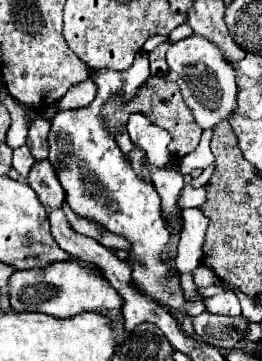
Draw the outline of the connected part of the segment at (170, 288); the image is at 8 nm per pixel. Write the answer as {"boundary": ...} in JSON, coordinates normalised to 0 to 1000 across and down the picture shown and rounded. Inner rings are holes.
{"boundary":[[[534,144],[511,161],[511,177],[481,199],[374,191],[359,205],[370,205],[355,211],[370,235],[366,277],[313,305],[214,310],[214,327],[198,332],[183,371],[183,399],[191,399],[183,443],[206,460],[214,488],[252,532],[252,560],[298,598],[359,609],[397,632],[420,632],[427,643],[466,648],[473,659],[496,665],[504,676],[496,731],[511,737],[519,792],[534,792],[550,814],[565,814],[573,825],[603,831],[641,853],[695,864],[718,859],[725,875],[756,875],[779,864],[771,831],[718,837],[702,825],[687,770],[611,720],[611,698],[634,687],[641,670],[641,637],[611,598],[611,543],[595,537],[580,504],[557,504],[542,488],[511,476],[496,443],[481,438],[481,427],[466,427],[435,382],[405,371],[397,343],[382,338],[374,321],[382,294],[427,260],[427,233],[435,244],[450,244],[443,260],[489,277],[557,227],[557,216],[573,211],[565,150]]]}

